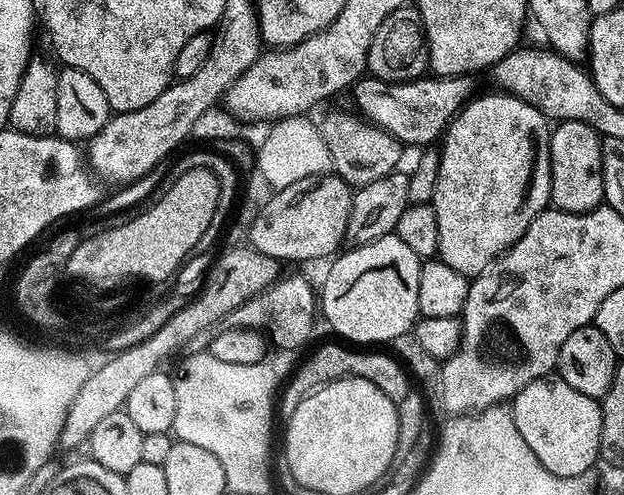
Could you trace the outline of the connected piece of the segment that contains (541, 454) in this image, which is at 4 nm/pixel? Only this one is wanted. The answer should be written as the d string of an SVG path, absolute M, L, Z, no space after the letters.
M543 377L519 389L512 410L520 436L550 473L574 476L599 462L601 402L580 393L580 389L572 389L561 377Z

